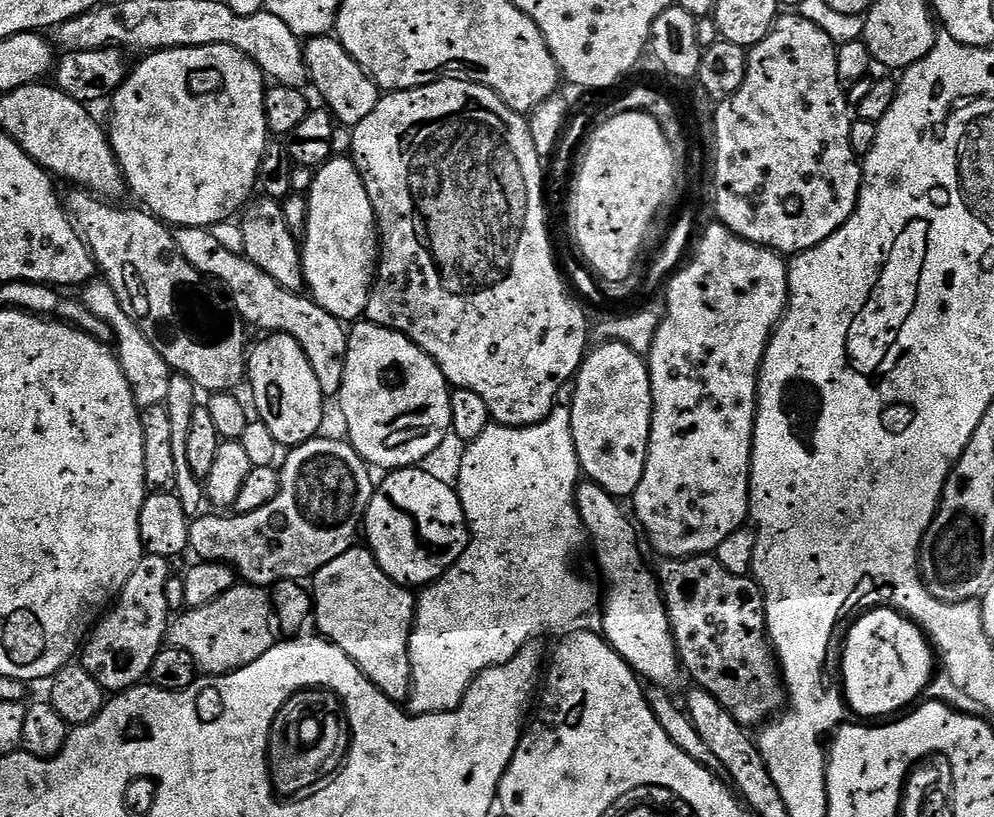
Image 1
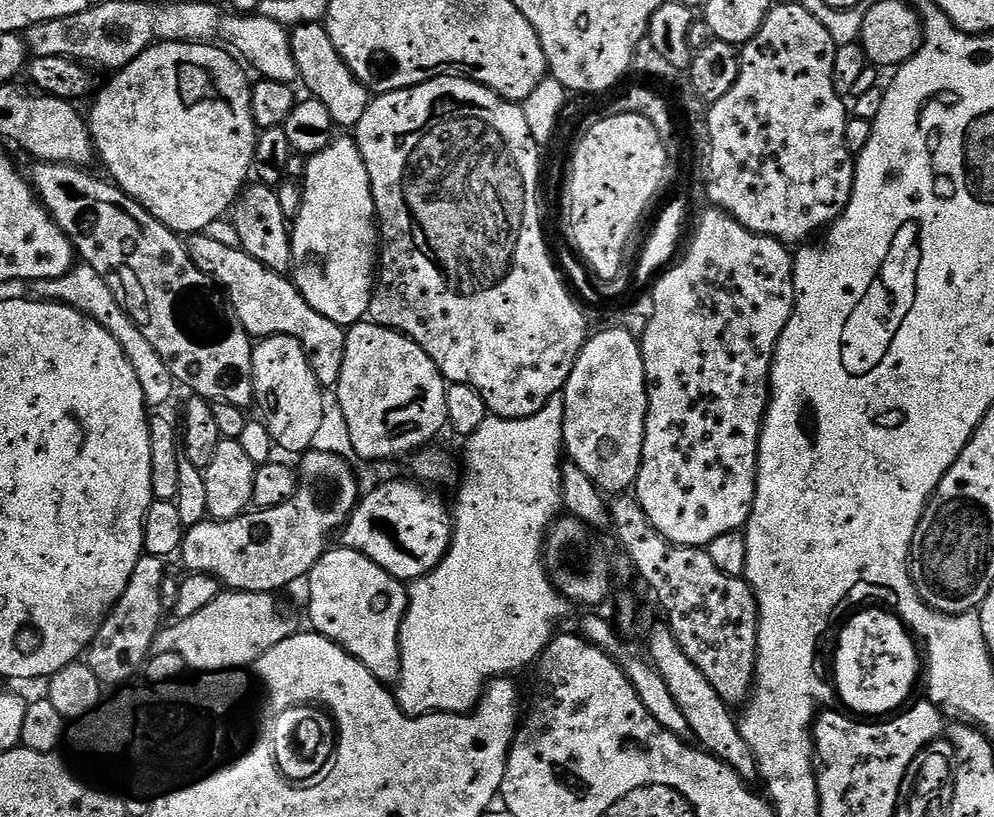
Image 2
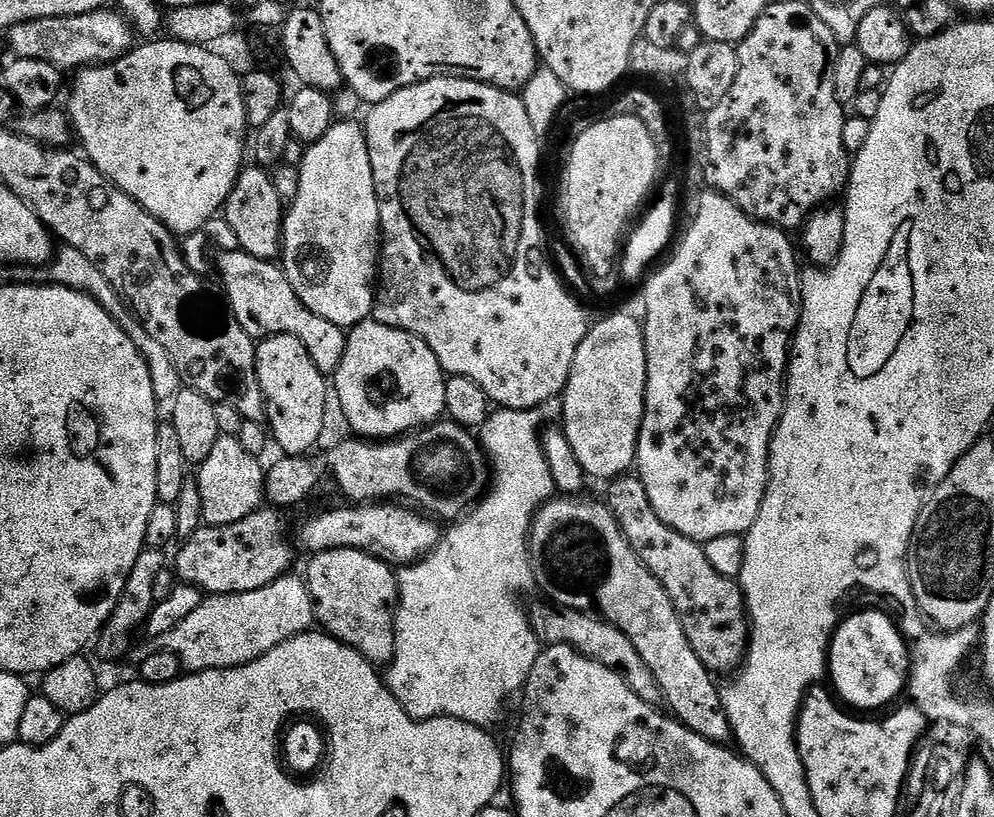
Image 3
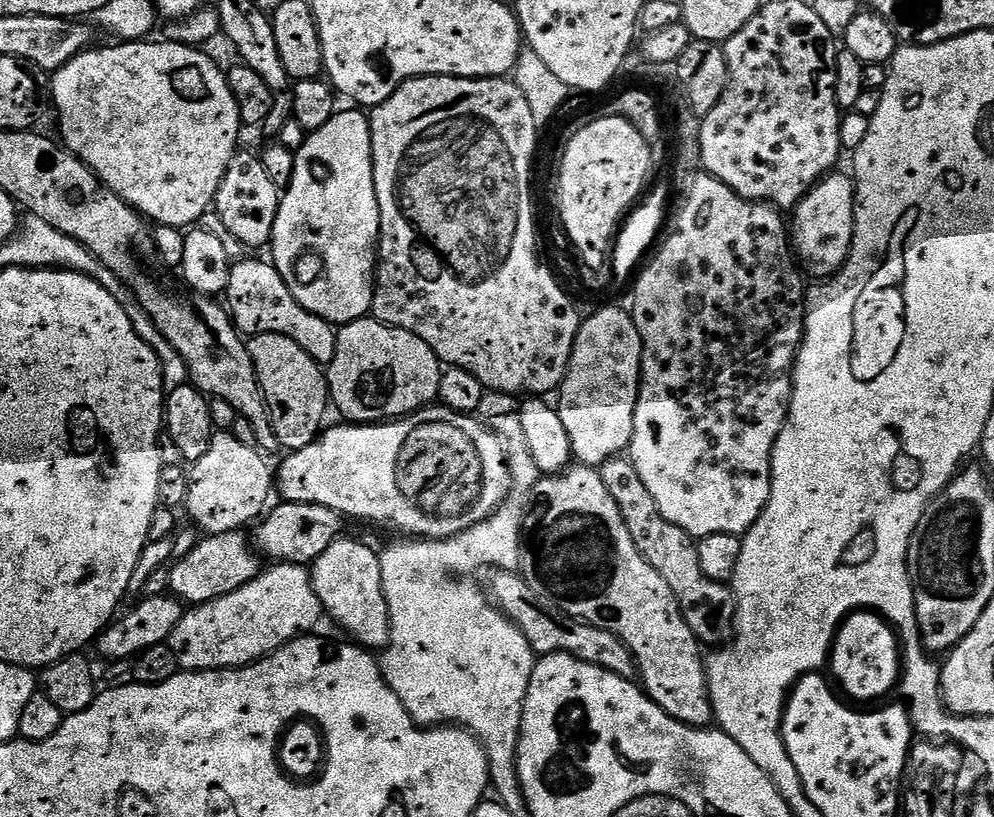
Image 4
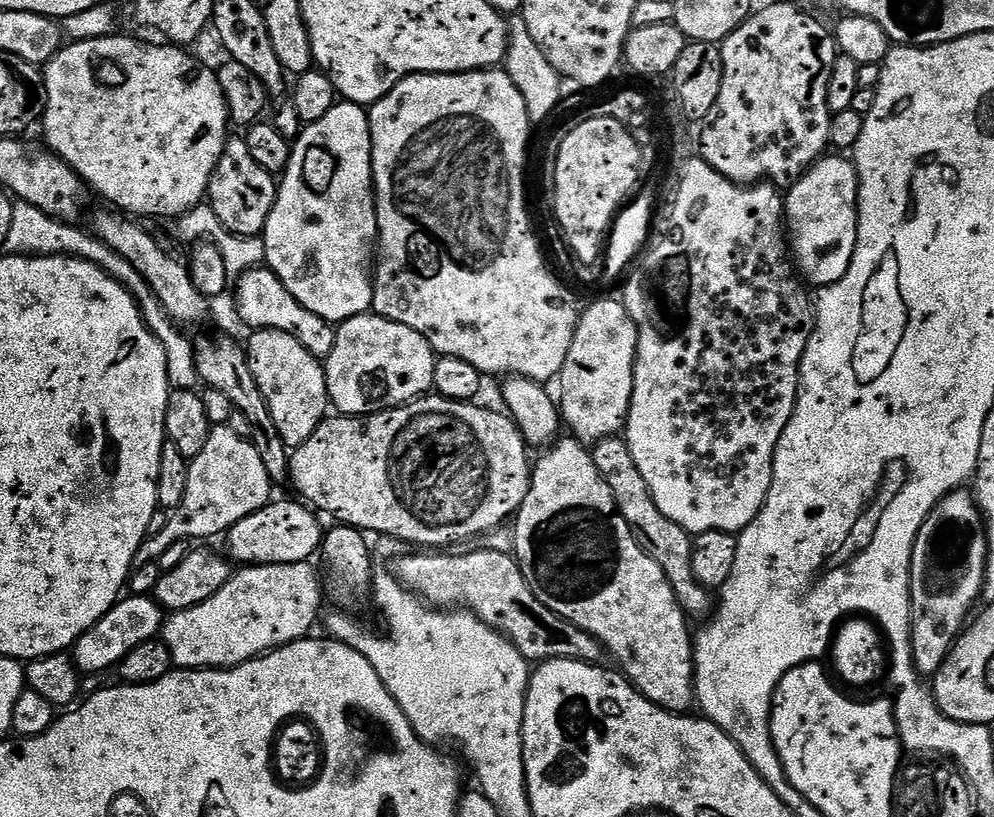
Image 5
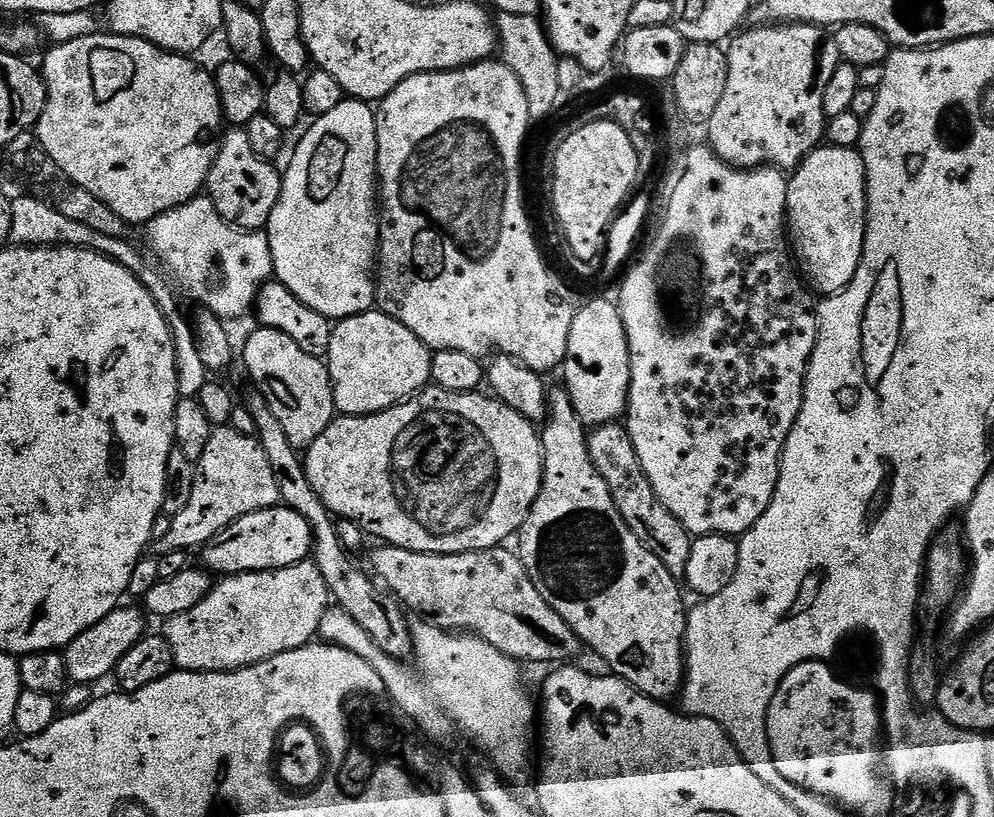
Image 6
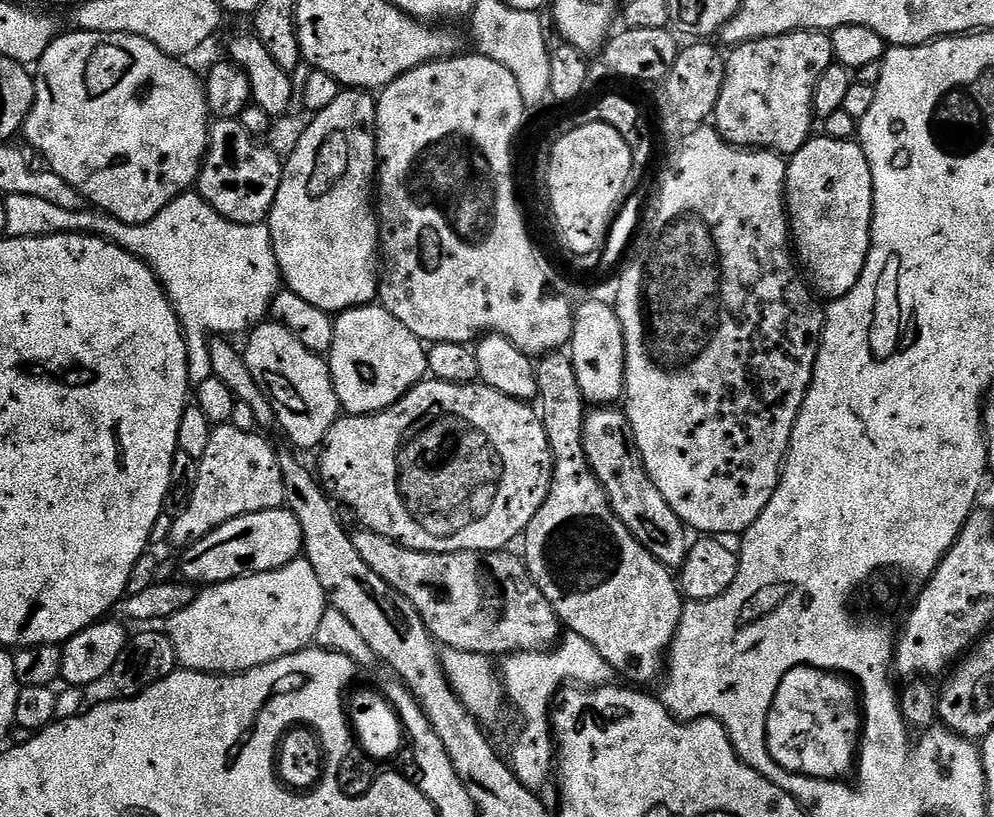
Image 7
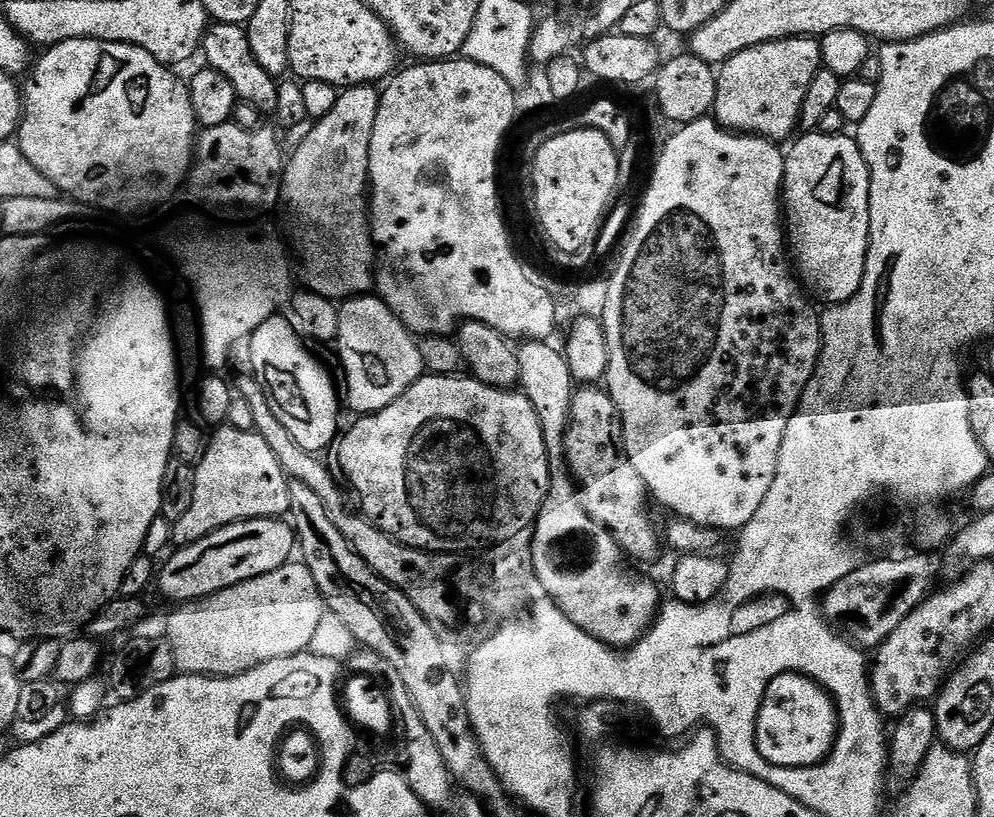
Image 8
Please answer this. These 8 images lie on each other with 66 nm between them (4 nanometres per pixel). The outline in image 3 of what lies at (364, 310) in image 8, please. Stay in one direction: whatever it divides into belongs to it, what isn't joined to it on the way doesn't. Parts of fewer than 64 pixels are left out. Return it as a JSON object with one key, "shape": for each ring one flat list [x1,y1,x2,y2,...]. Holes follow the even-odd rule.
{"shape":[[371,318,348,332,346,354,334,377,334,396,340,399,344,420,355,435,373,442,399,438,409,432,435,424,446,413,446,373,434,358,434,350,414,334,394,326,382,326]]}

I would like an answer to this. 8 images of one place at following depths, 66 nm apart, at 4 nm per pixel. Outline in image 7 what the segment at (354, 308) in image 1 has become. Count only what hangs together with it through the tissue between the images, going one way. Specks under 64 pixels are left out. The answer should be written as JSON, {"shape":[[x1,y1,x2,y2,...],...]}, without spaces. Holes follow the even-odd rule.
{"shape":[[342,90,334,102,330,103,330,106,327,106,321,112,315,113,311,117,312,121,308,124,308,129,300,136,300,141,296,144,296,149,289,154,288,160,286,156,286,163,282,168,282,175,280,177,280,185,278,186,278,198,274,198,274,206,272,207,272,212,267,218,267,225,269,232,272,235,272,242,274,248,274,254,277,256,277,266,280,268,280,274,283,280,283,283,286,285,287,291,298,294,298,298,306,298,306,302,310,302,310,306,318,306,322,310,326,310,330,314,339,314,341,312,347,312,349,308,358,308,361,306,368,306,377,299,378,293,380,291,380,274,382,271,382,257,380,254,380,226,378,223,378,212,374,207,374,181,378,176,378,161,376,158,376,101,377,97,373,95,371,91,368,90]]}

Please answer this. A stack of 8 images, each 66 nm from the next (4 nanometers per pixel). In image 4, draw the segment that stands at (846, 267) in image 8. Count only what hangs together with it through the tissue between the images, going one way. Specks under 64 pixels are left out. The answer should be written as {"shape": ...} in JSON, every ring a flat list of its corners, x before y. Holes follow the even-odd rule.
{"shape":[[829,174,800,200,794,209,794,248,799,263,809,277,831,278,848,260,856,229,856,186,851,175]]}

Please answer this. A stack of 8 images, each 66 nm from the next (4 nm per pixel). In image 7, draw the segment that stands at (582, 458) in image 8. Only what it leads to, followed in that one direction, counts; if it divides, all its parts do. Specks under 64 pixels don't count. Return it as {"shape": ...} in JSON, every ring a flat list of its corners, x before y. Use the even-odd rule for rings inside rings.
{"shape":[[596,406,585,411,584,425,582,426,582,450,588,459,590,470,596,476,597,482,604,488,605,495,608,496,608,507,612,513,624,523,626,530,630,530,632,537,650,553,658,562,662,562,669,570,678,570,684,564,684,559,690,547,689,529,670,510,670,502,662,498,662,490,654,486,650,474,644,468,644,463,640,457,640,452,636,448,636,439,632,436,632,427,628,424,627,411,618,410,616,406]]}

